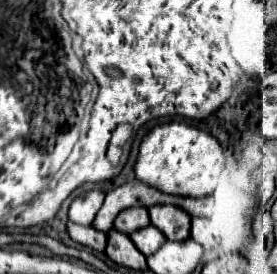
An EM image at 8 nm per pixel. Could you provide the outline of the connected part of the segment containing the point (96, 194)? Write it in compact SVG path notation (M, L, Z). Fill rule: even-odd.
M91 189L81 197L75 197L71 207L69 207L69 219L73 223L81 223L81 225L91 225L93 217L97 215L101 203L103 203L105 193L99 189Z

